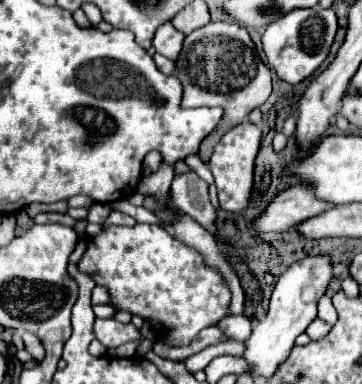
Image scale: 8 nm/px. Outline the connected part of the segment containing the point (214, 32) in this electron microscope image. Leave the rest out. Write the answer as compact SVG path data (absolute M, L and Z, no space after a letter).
M210 22L202 28L194 30L192 34L188 34L186 40L184 40L184 48L182 48L182 52L176 60L176 76L184 84L184 106L222 106L224 108L224 116L220 120L220 128L218 128L216 136L208 136L200 146L200 158L204 162L210 158L212 148L218 142L218 138L228 128L240 124L254 108L264 104L268 100L270 92L272 92L270 70L260 60L260 56L256 52L256 46L254 46L246 26L242 26L238 22Z

